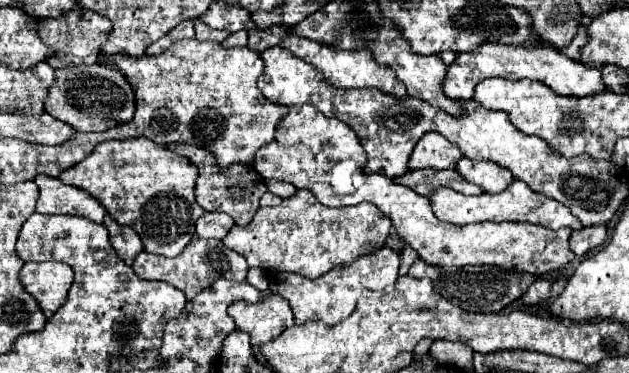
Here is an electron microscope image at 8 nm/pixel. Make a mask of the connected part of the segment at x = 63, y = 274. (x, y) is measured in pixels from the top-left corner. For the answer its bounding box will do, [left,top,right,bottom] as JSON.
[20,262,74,318]

